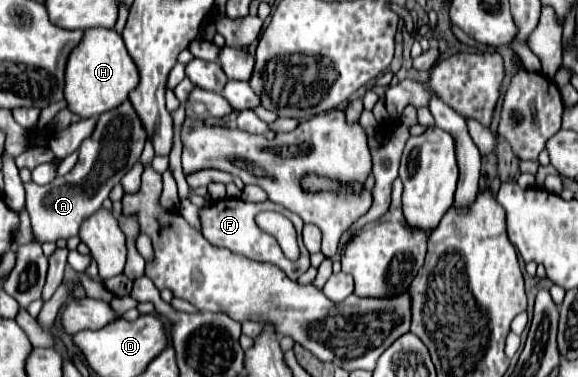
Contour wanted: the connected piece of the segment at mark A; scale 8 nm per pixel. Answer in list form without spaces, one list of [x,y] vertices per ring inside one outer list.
[[[122,103],[116,111],[106,111],[98,117],[96,131],[80,145],[78,163],[70,173],[58,177],[48,185],[24,183],[26,187],[26,203],[30,213],[32,227],[32,243],[44,245],[48,241],[56,243],[58,239],[70,239],[80,235],[80,225],[84,219],[94,215],[110,189],[120,183],[126,171],[140,159],[140,153],[146,143],[146,131],[140,127],[140,119],[136,111],[132,111],[130,103]]]

